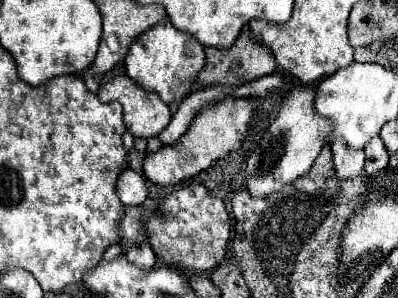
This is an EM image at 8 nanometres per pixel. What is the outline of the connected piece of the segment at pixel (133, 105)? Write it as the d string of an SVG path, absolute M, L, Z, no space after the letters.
M128 75L106 81L98 91L100 101L120 101L124 107L126 129L134 137L156 137L170 123L170 107L154 93L144 91Z

